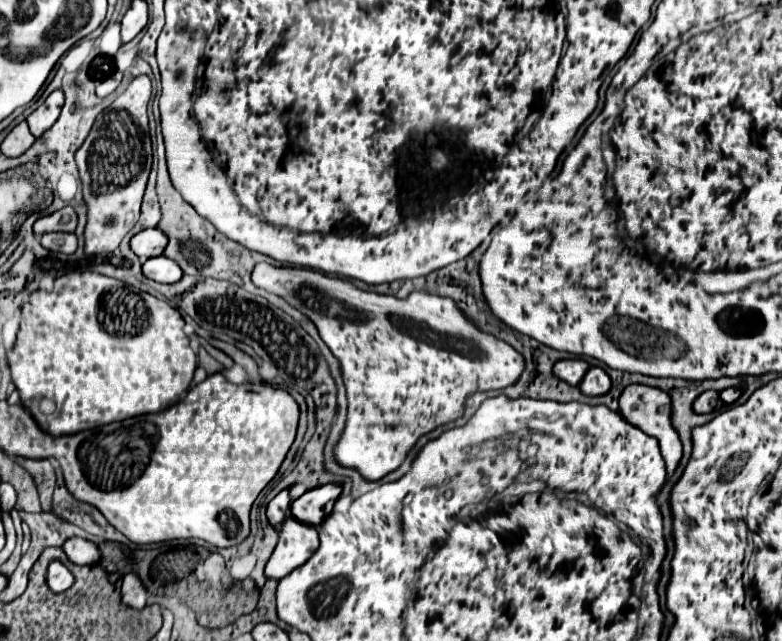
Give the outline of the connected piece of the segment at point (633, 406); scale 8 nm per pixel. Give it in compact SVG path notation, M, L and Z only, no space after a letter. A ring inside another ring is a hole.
M628 385L620 399L620 413L626 417L626 421L630 421L632 425L640 427L644 433L656 437L660 441L660 449L662 449L662 457L666 461L666 469L668 475L672 477L680 459L682 459L682 441L678 437L678 433L674 433L674 425L670 425L670 409L672 409L672 401L670 395L658 387L646 387L646 385Z

